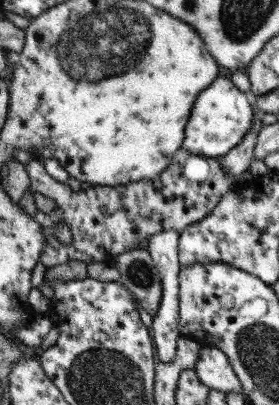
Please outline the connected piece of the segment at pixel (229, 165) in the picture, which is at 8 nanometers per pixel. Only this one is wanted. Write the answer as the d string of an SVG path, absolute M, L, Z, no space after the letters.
M250 101L251 108L253 110L253 123L249 127L247 134L243 135L241 142L237 143L231 150L227 151L223 156L217 158L223 171L231 173L231 175L237 176L239 173L248 170L250 160L253 159L253 146L255 146L255 140L257 138L257 132L263 128L261 122L261 112L255 107L255 103Z

